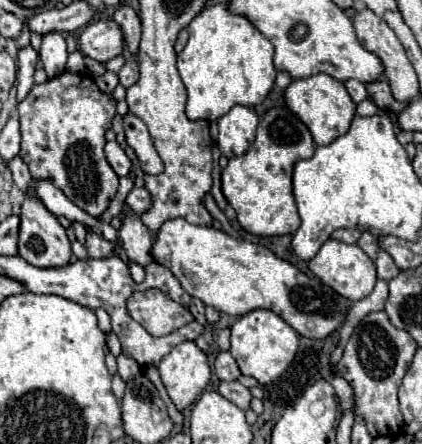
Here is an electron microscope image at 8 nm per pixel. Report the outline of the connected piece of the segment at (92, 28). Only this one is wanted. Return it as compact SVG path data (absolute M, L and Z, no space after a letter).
M101 18L101 20L93 20L81 32L79 46L85 56L105 64L123 52L125 36L115 20Z

